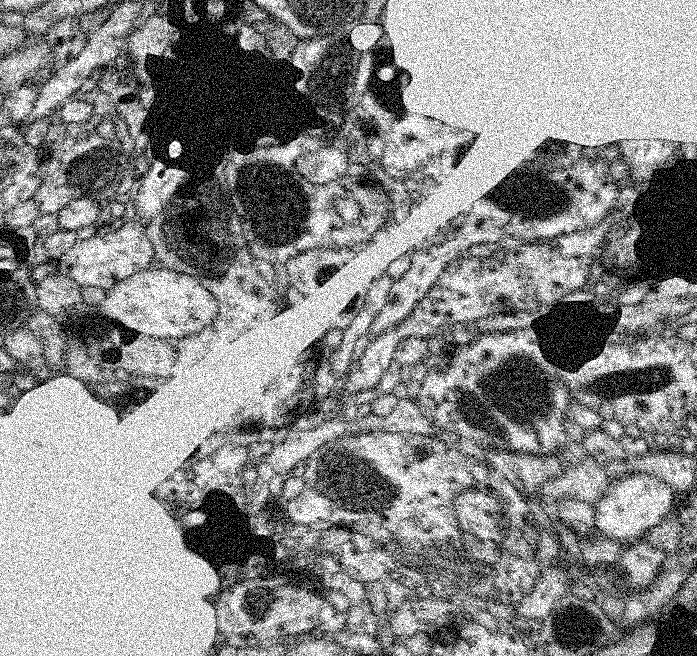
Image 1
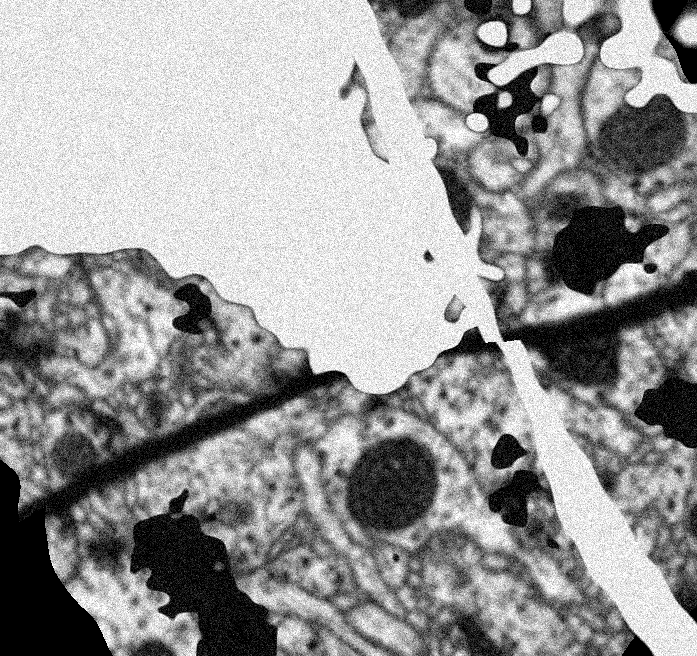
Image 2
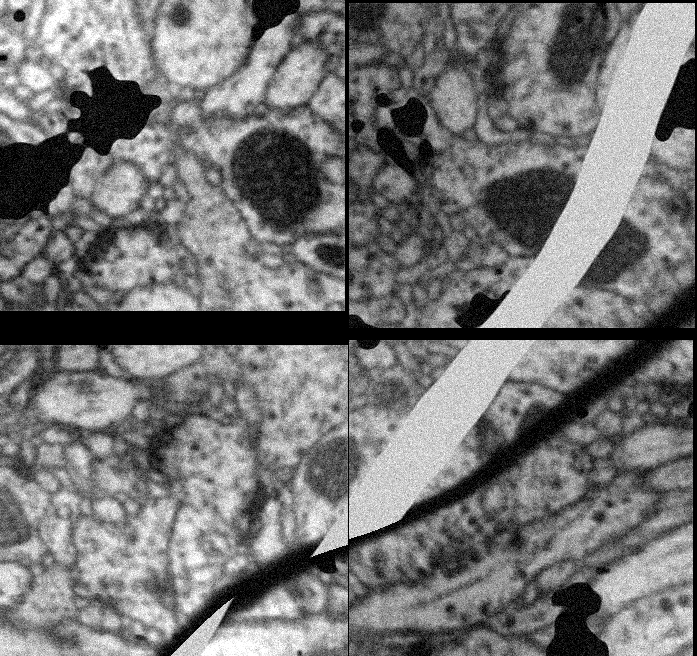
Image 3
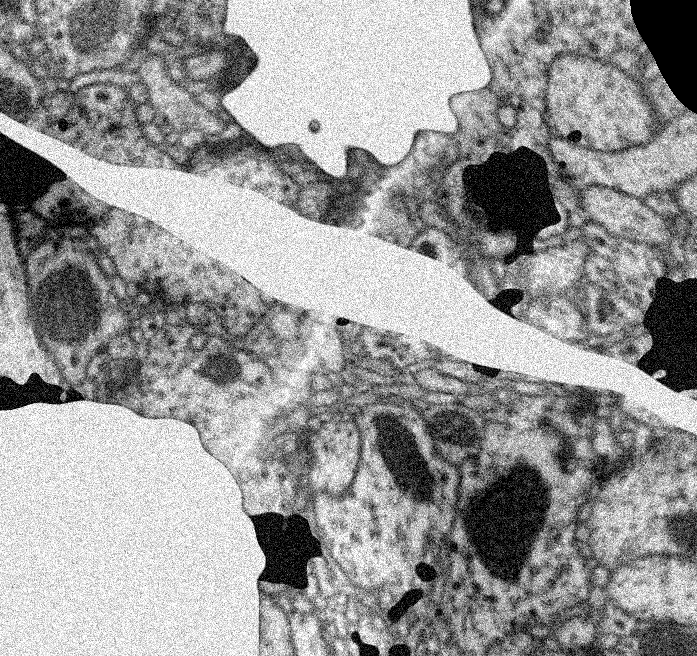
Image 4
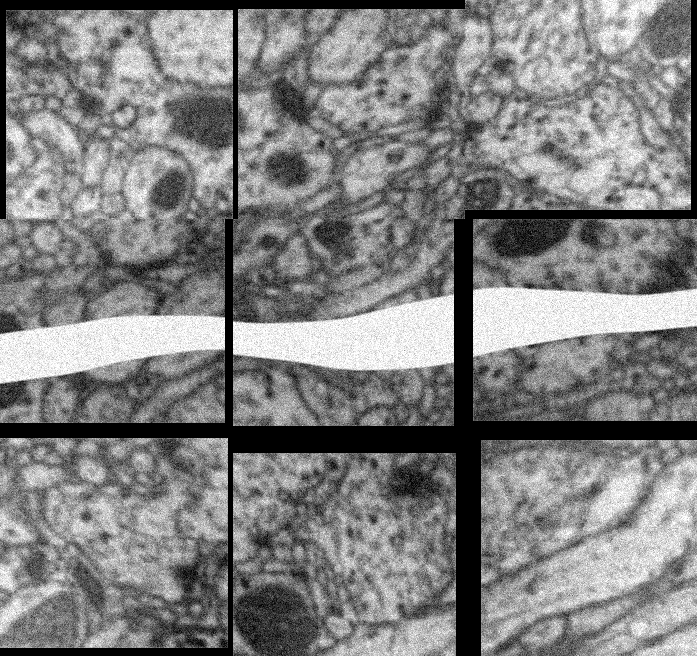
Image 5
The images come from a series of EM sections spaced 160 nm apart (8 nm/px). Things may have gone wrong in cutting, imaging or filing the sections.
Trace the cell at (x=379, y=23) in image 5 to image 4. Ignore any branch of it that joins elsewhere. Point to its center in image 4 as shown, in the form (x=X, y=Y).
(x=622, y=216)

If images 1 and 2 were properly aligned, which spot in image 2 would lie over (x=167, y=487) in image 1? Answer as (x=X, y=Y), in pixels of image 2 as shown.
(x=105, y=279)

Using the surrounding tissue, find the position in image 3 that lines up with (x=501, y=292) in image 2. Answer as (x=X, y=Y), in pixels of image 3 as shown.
(x=393, y=206)

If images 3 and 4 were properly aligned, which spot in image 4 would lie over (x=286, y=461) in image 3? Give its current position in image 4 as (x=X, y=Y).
(x=212, y=310)

